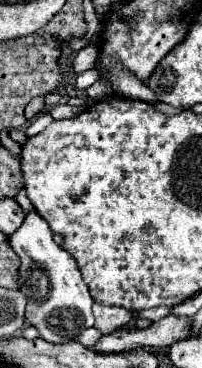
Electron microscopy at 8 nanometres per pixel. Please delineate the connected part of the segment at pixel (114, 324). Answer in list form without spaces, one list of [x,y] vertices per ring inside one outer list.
[[[93,304],[93,314],[95,317],[94,327],[100,329],[103,335],[111,334],[113,330],[125,326],[131,322],[133,314],[129,310],[121,310],[121,308],[113,308],[113,306],[101,306],[101,304]]]

